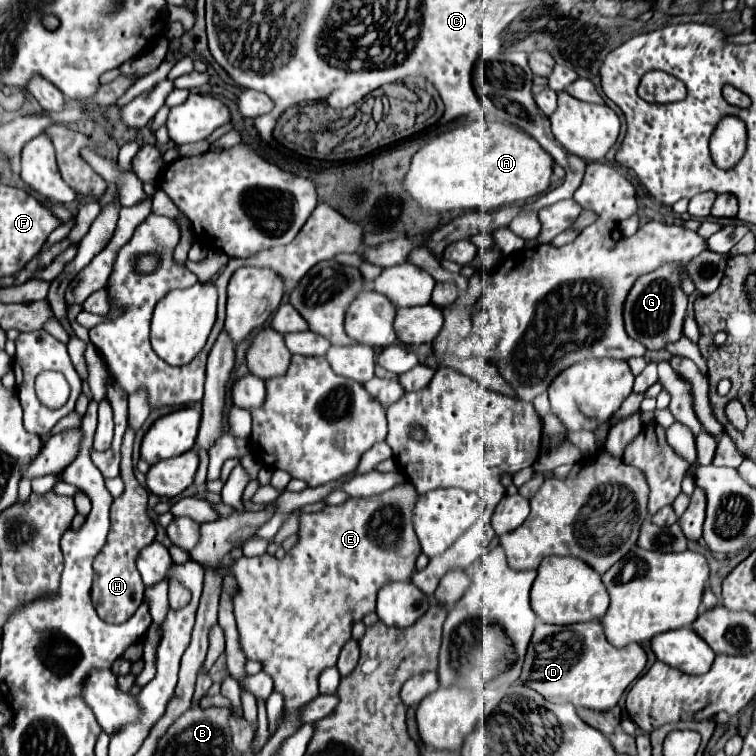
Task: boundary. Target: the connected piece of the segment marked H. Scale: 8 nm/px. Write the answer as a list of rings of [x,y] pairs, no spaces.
[[[127,426],[127,432],[123,436],[123,446],[121,446],[121,472],[123,472],[123,482],[125,482],[125,492],[113,500],[111,506],[111,530],[107,536],[107,544],[101,548],[101,552],[95,556],[93,562],[93,606],[99,614],[101,620],[109,624],[121,624],[127,622],[135,610],[141,604],[141,578],[135,568],[135,560],[139,552],[149,546],[155,540],[155,522],[147,514],[147,490],[135,480],[133,464],[131,464],[131,450],[133,450],[133,438],[135,430]]]

